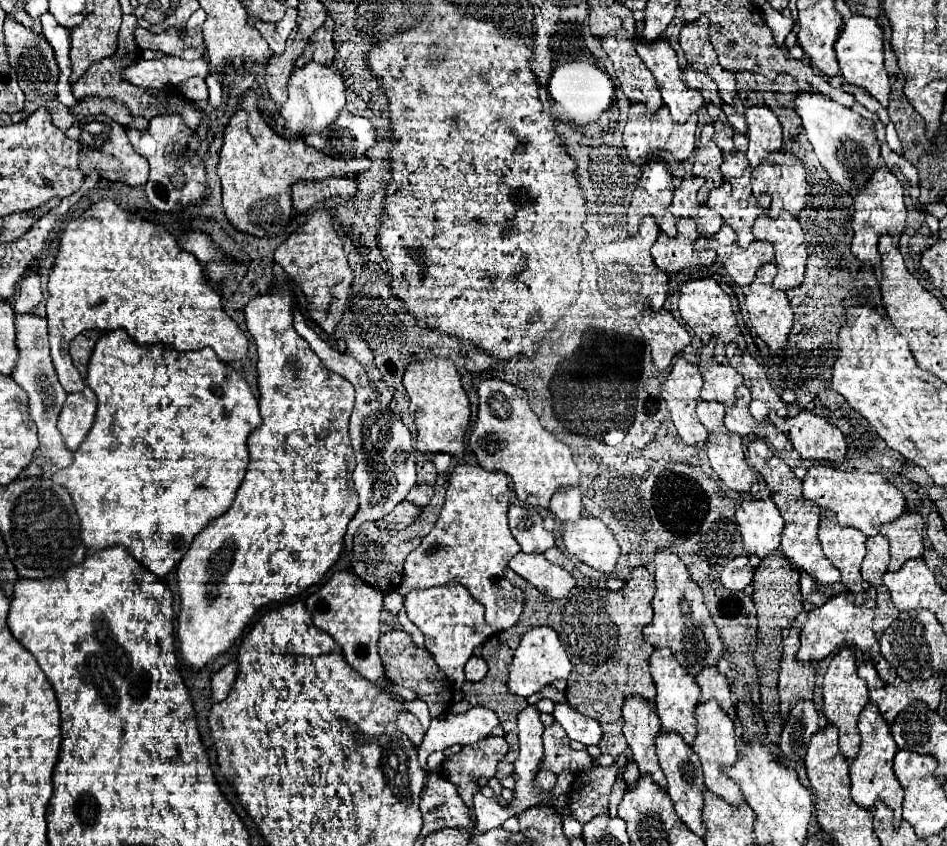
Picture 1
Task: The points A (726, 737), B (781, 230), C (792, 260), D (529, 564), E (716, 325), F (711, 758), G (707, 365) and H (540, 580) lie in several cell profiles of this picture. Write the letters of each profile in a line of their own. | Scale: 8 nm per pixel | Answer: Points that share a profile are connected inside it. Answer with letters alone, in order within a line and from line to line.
A F
B C
D H
E
G

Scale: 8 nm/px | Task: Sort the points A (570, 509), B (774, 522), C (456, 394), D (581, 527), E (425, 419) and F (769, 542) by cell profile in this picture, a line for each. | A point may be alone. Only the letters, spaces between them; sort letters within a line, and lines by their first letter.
A
B F
C E
D

